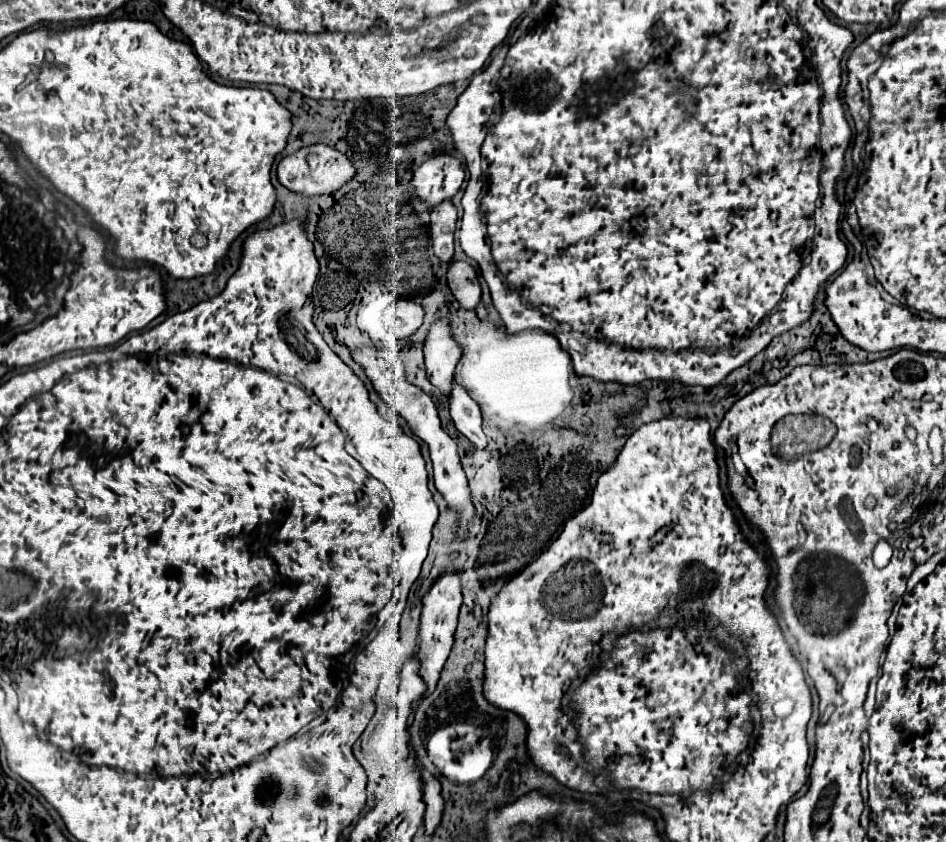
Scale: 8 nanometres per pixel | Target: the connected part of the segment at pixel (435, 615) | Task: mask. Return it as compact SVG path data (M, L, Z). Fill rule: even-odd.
M446 571L438 577L438 581L432 585L432 589L424 595L424 609L422 609L422 617L420 617L420 645L418 645L418 655L422 661L422 677L428 683L428 693L434 691L436 683L438 683L438 675L442 671L442 665L452 649L454 643L454 629L456 629L456 621L458 621L458 609L462 605L462 593L460 593L460 585L458 585L458 577L454 575L454 571Z

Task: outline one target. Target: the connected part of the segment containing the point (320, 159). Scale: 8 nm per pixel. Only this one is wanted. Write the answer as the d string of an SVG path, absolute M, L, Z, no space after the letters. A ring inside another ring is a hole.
M320 143L304 147L304 149L296 151L294 155L284 157L278 165L278 181L286 189L290 189L292 193L298 193L298 195L304 195L304 197L320 197L320 195L336 193L338 189L342 189L354 177L356 177L356 169L346 159L346 155L338 153L332 147L320 145Z

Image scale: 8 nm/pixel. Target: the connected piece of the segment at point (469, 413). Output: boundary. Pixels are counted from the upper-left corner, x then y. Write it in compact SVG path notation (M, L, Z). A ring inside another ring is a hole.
M454 383L450 393L450 417L456 423L456 429L476 447L486 449L486 435L482 431L482 417L478 403Z

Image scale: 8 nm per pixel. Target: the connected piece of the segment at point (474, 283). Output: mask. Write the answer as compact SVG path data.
M464 261L452 263L448 269L448 287L462 309L474 311L478 307L482 291L480 291L478 275L472 265L468 265Z

